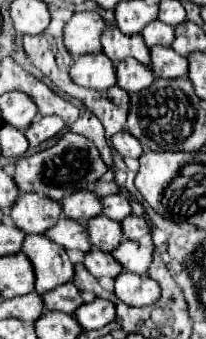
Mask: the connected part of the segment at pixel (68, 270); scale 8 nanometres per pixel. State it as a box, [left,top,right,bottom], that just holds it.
[22,235,74,293]

